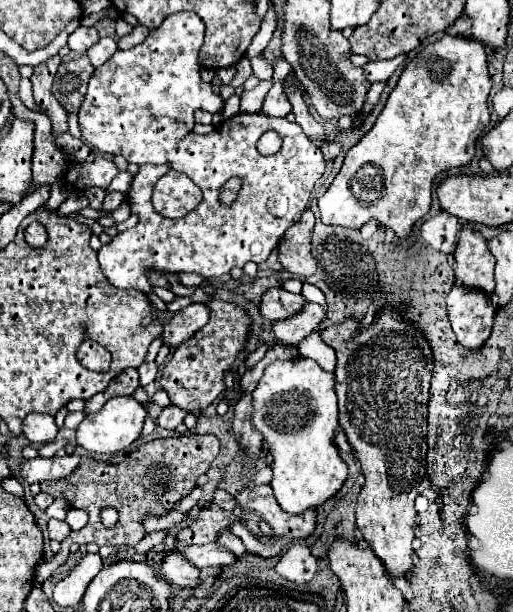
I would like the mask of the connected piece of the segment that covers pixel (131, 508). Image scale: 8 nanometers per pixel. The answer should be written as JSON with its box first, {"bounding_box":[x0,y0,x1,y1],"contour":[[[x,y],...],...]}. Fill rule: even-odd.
{"bounding_box":[35,434,219,586],"contour":[[[189,434],[189,436],[177,436],[177,438],[159,438],[141,444],[133,452],[127,454],[127,458],[121,464],[111,462],[99,462],[95,458],[85,458],[69,478],[57,480],[57,482],[41,482],[41,490],[55,496],[63,496],[73,508],[81,508],[89,514],[89,522],[85,528],[71,532],[67,540],[61,544],[59,554],[51,560],[41,560],[37,564],[35,572],[35,586],[41,586],[55,570],[67,560],[71,542],[87,544],[95,542],[99,546],[115,546],[115,544],[137,544],[145,530],[141,526],[143,514],[167,514],[171,506],[187,496],[195,488],[195,480],[199,474],[205,474],[211,462],[215,460],[219,452],[217,436],[213,434]],[[103,508],[121,508],[119,522],[113,528],[101,526],[101,510]]]}

